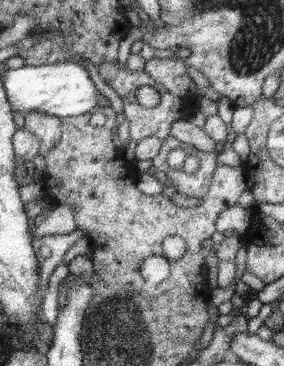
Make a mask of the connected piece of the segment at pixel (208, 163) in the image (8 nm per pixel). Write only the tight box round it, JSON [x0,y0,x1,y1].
[151,135,217,199]

